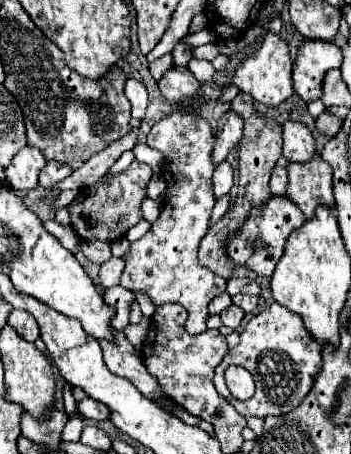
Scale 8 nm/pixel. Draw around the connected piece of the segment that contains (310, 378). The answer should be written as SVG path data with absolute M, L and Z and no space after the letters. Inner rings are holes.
M272 303L248 321L246 329L240 333L238 347L230 349L222 363L216 367L214 385L216 391L236 407L236 411L246 417L254 415L264 419L268 415L286 415L294 411L310 393L320 367L322 349L318 349L318 343L314 343L314 339L310 339L310 333L306 331L302 319L298 319L298 315L294 315L286 307ZM228 365L240 365L252 373L256 381L256 393L250 399L240 401L228 391L224 381L224 371Z

